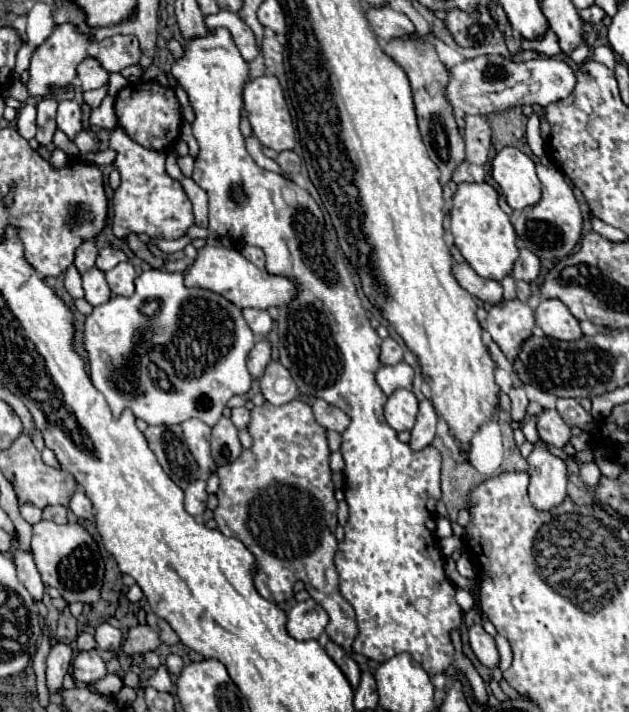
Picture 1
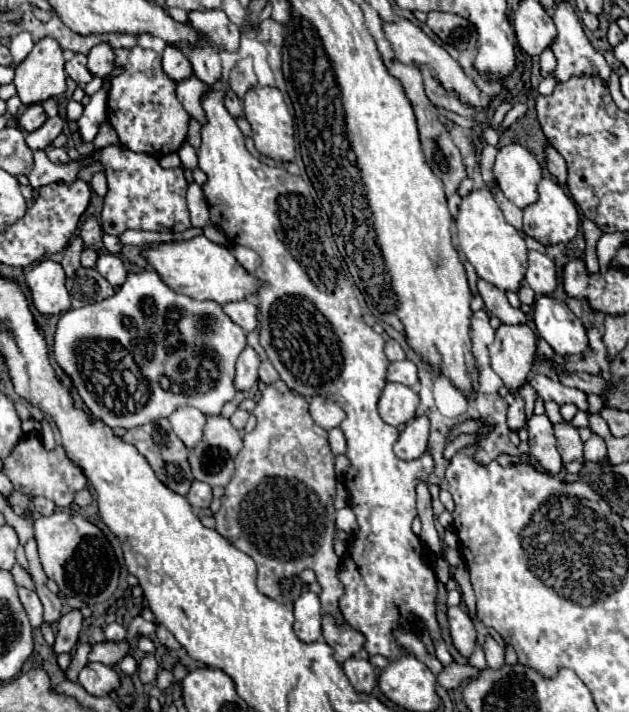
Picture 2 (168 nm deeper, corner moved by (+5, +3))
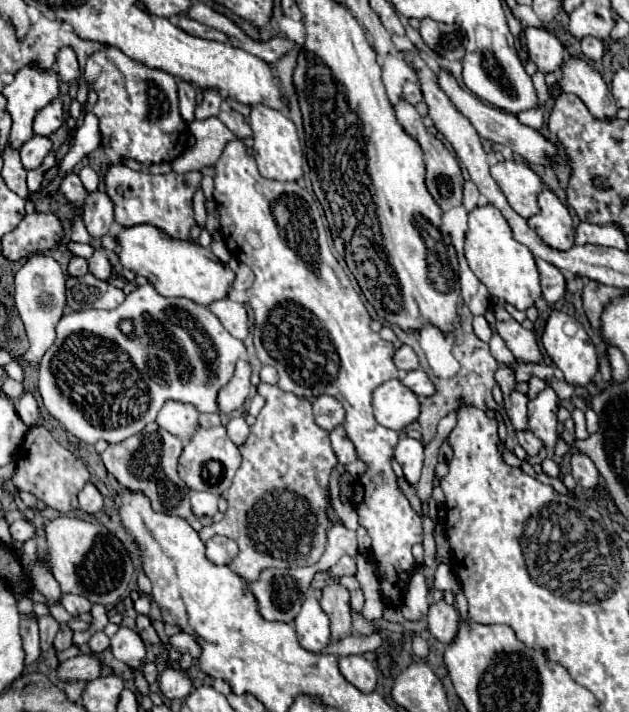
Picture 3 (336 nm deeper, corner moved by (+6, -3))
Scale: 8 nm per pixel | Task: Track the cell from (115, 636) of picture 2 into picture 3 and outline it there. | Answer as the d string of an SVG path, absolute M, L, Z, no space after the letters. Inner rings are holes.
M119 627L119 631L111 637L111 651L119 661L129 665L131 669L137 669L147 655L145 643L139 633L127 627Z

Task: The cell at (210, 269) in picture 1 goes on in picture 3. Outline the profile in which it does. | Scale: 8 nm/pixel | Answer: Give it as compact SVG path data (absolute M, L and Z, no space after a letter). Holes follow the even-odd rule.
M147 223L119 227L115 239L119 245L121 265L137 275L147 277L147 281L153 283L159 295L185 297L199 305L209 305L217 299L225 299L235 279L235 273L229 269L229 265L209 259L209 251L203 249L199 243L173 239L165 235L165 231L161 231L159 227Z

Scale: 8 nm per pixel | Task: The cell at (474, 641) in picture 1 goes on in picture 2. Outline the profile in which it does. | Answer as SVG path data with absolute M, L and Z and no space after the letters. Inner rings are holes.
M450 607L448 621L450 621L450 635L454 647L462 653L462 657L468 659L476 649L476 627L472 619L460 607Z

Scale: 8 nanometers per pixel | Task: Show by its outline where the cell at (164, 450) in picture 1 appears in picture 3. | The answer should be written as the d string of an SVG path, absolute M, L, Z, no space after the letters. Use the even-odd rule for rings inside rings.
M149 423L145 431L131 435L129 439L109 445L103 453L103 465L105 469L117 479L117 483L123 489L129 491L141 491L145 497L149 497L153 511L161 511L165 515L177 515L181 519L189 519L191 507L189 507L189 487L181 481L177 473L177 463L181 455L181 439L161 429L157 423Z

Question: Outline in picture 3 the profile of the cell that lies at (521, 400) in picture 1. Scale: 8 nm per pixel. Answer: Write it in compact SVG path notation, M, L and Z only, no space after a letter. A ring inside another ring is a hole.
M519 431L519 433L517 433L517 437L519 437L519 445L527 451L527 455L529 455L529 457L535 457L535 455L543 449L541 439L537 439L531 431Z

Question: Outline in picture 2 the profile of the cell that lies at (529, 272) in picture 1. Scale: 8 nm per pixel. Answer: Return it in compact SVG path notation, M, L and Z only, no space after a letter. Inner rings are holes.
M528 251L528 269L526 269L526 283L538 293L548 295L556 289L556 267L554 261L548 259L544 253Z

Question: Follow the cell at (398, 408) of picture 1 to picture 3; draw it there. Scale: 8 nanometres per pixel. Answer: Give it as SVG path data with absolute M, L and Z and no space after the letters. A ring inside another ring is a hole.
M389 379L373 391L375 419L393 431L401 431L419 415L419 401L399 379Z

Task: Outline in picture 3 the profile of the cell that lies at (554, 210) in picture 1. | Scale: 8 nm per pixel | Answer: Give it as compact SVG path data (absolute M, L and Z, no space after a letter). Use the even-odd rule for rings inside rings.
M549 189L539 193L539 207L541 213L529 219L529 227L537 231L537 235L553 249L567 251L573 247L573 219L567 207L557 199L557 195Z

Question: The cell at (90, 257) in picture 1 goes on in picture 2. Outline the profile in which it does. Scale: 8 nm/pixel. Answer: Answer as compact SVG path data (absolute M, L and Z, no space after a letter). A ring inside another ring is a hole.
M88 219L88 221L84 221L84 225L80 227L80 237L82 237L82 241L84 241L86 247L100 243L100 239L102 239L100 223L98 223L96 219Z

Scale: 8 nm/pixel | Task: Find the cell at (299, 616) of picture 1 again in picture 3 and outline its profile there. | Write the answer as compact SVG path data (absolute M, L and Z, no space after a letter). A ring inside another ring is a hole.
M309 597L303 603L301 613L295 619L295 627L297 639L307 651L319 653L329 643L329 617L325 615L325 611L321 611L319 601L315 597Z

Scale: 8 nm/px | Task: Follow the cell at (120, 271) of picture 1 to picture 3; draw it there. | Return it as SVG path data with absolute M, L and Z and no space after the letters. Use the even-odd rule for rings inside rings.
M95 251L89 259L89 271L97 277L97 279L109 279L111 277L111 263L105 257L103 251Z

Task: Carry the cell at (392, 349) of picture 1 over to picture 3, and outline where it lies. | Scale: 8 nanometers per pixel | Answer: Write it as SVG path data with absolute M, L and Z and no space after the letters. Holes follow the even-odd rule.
M403 345L395 353L395 365L403 371L413 371L413 369L419 369L419 359L417 359L415 351L409 345Z

